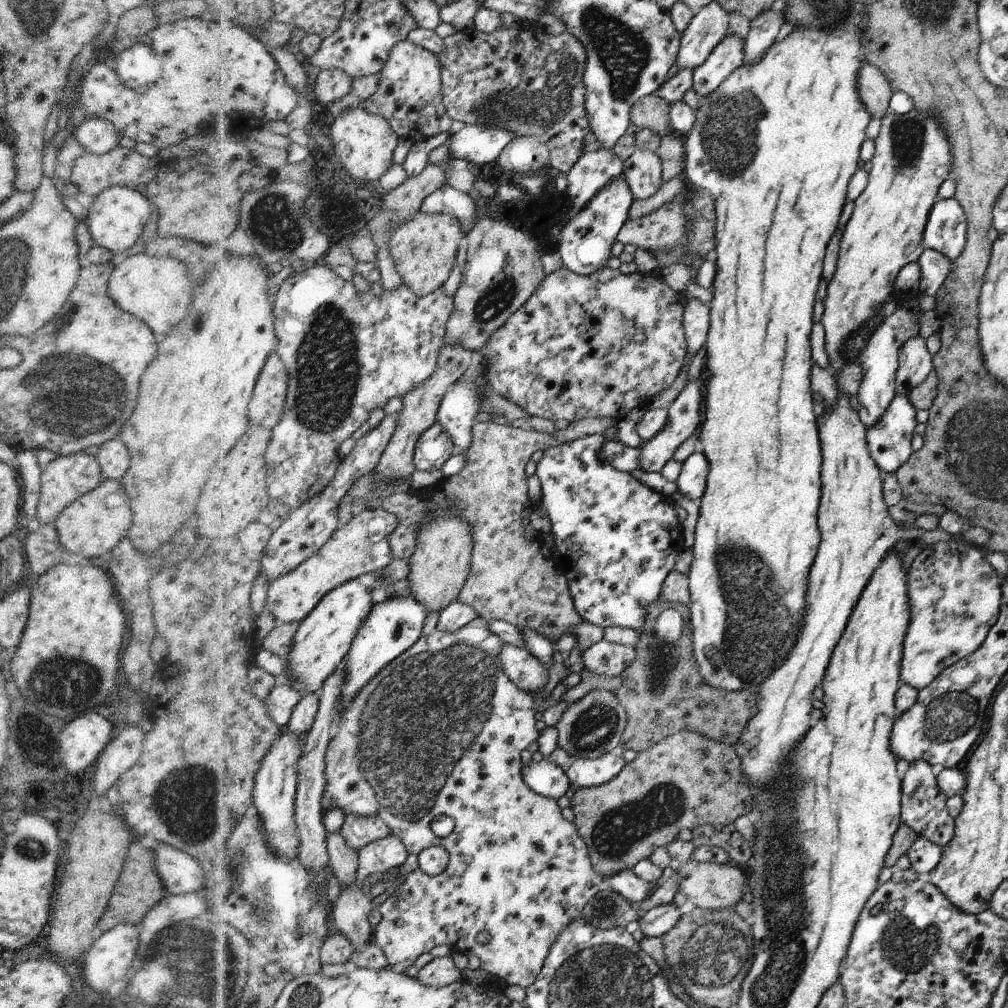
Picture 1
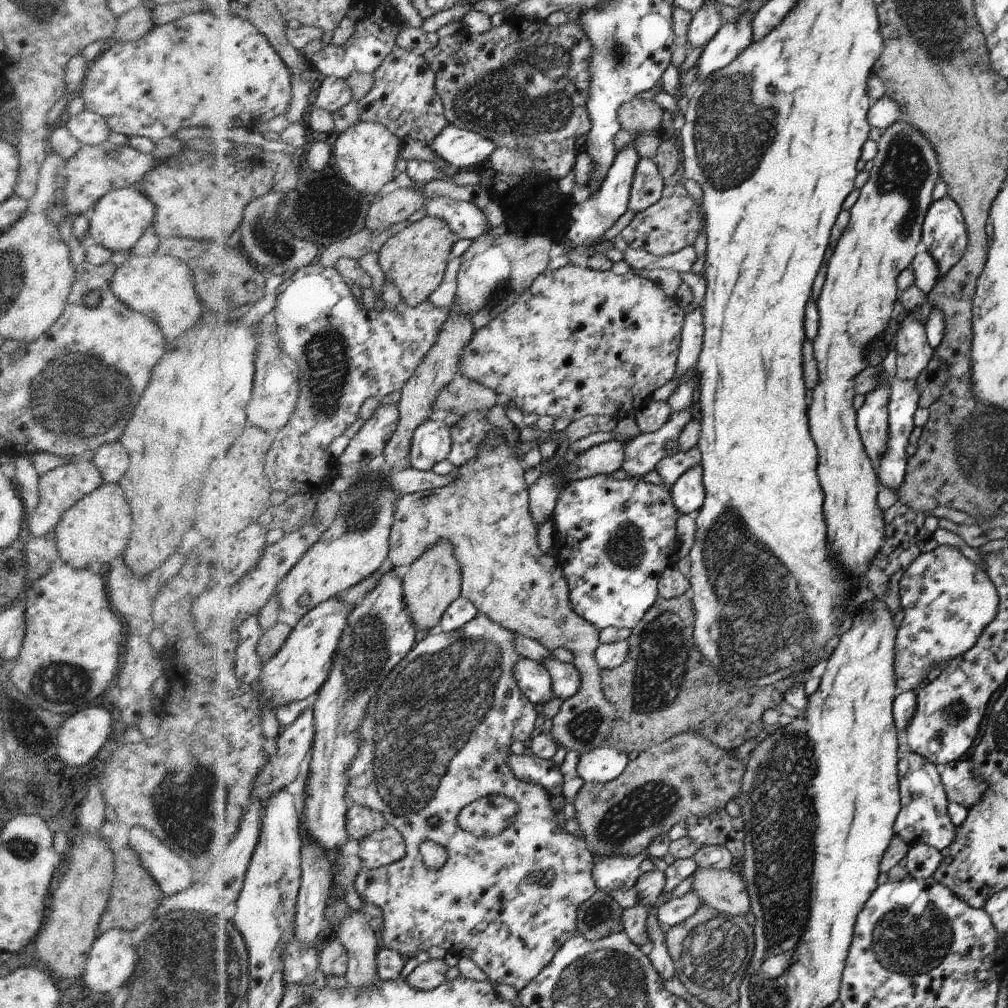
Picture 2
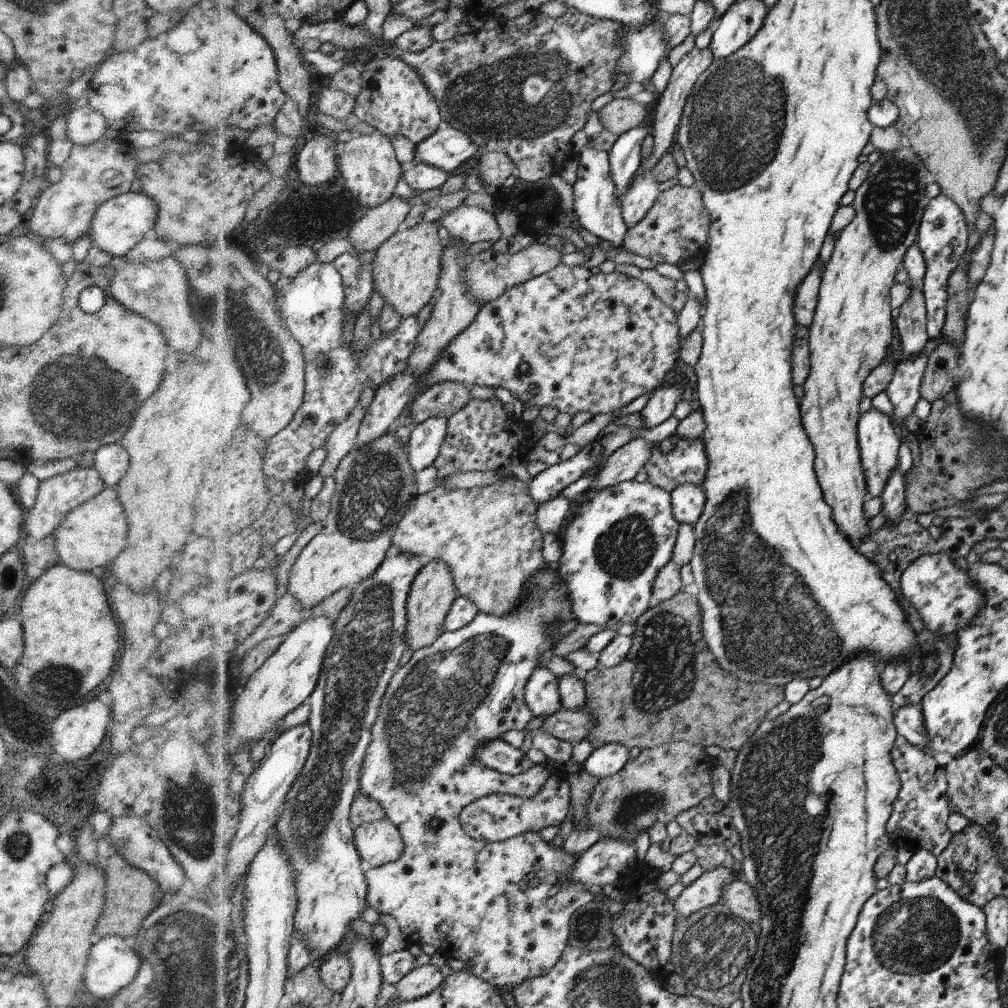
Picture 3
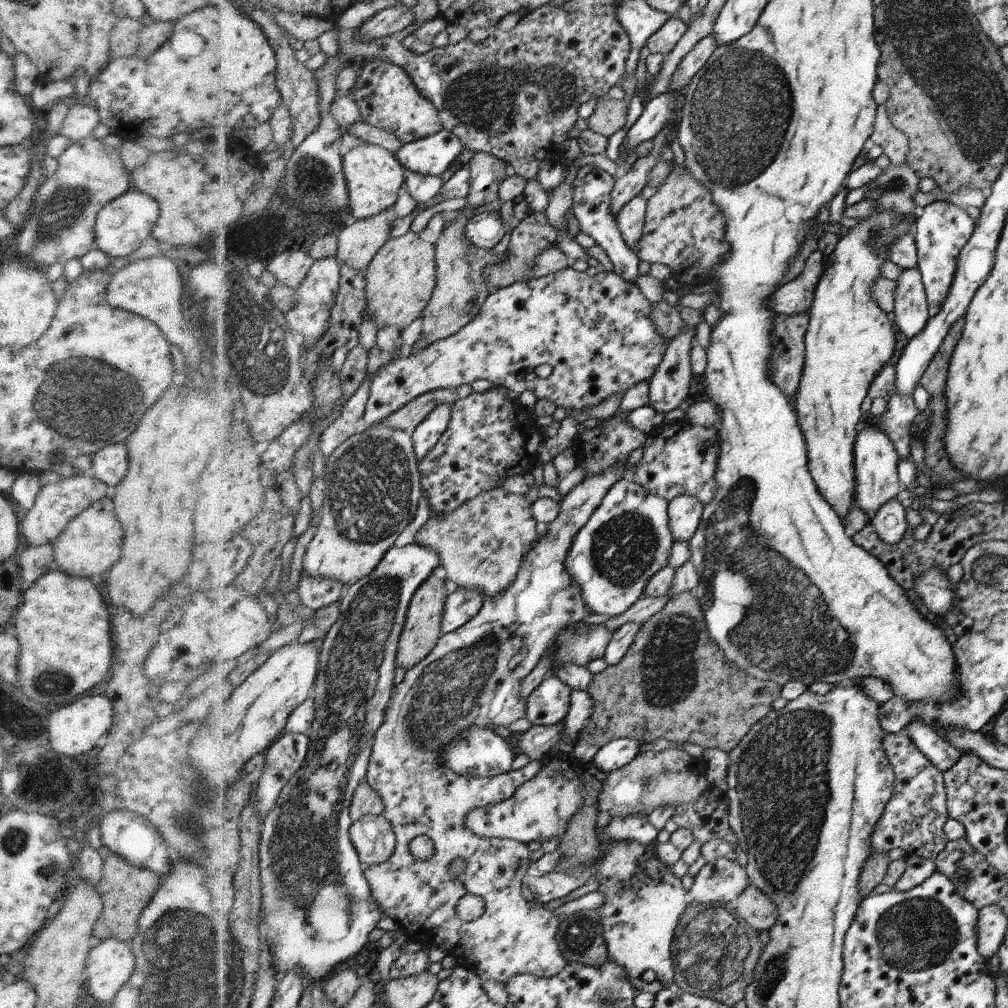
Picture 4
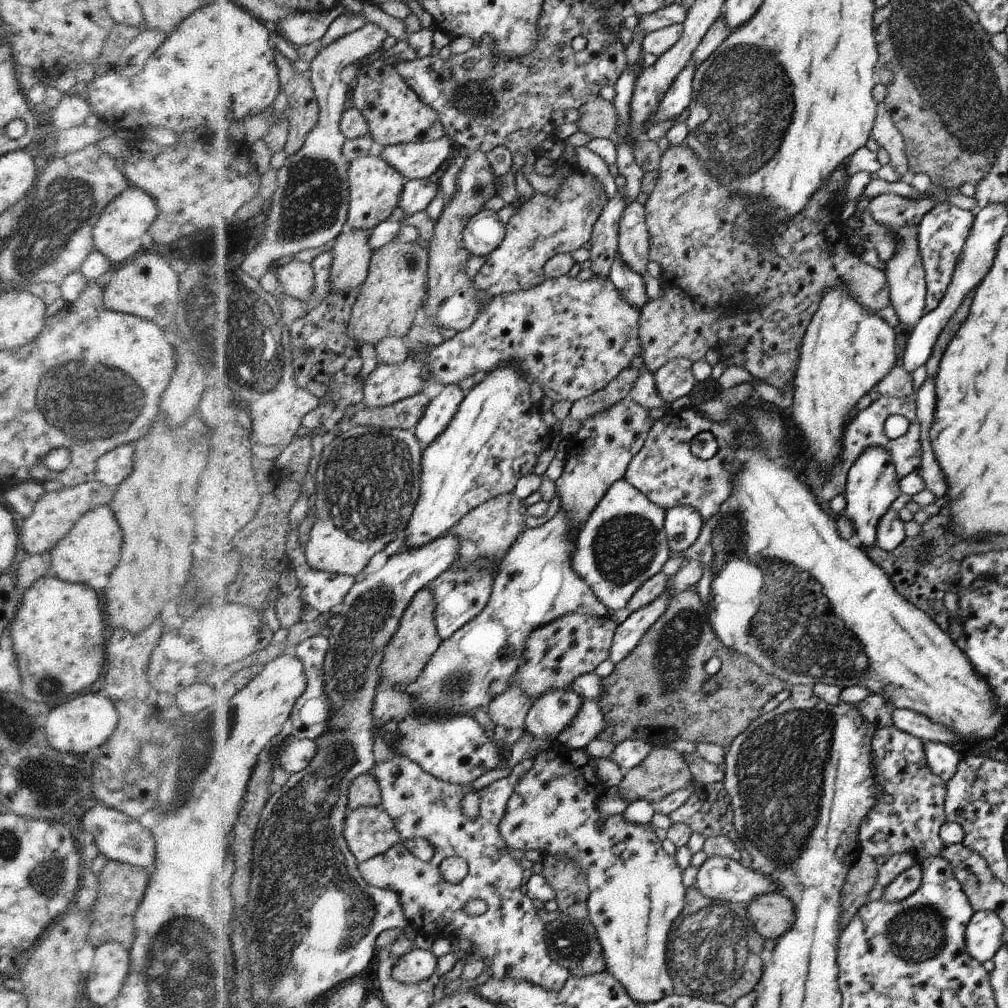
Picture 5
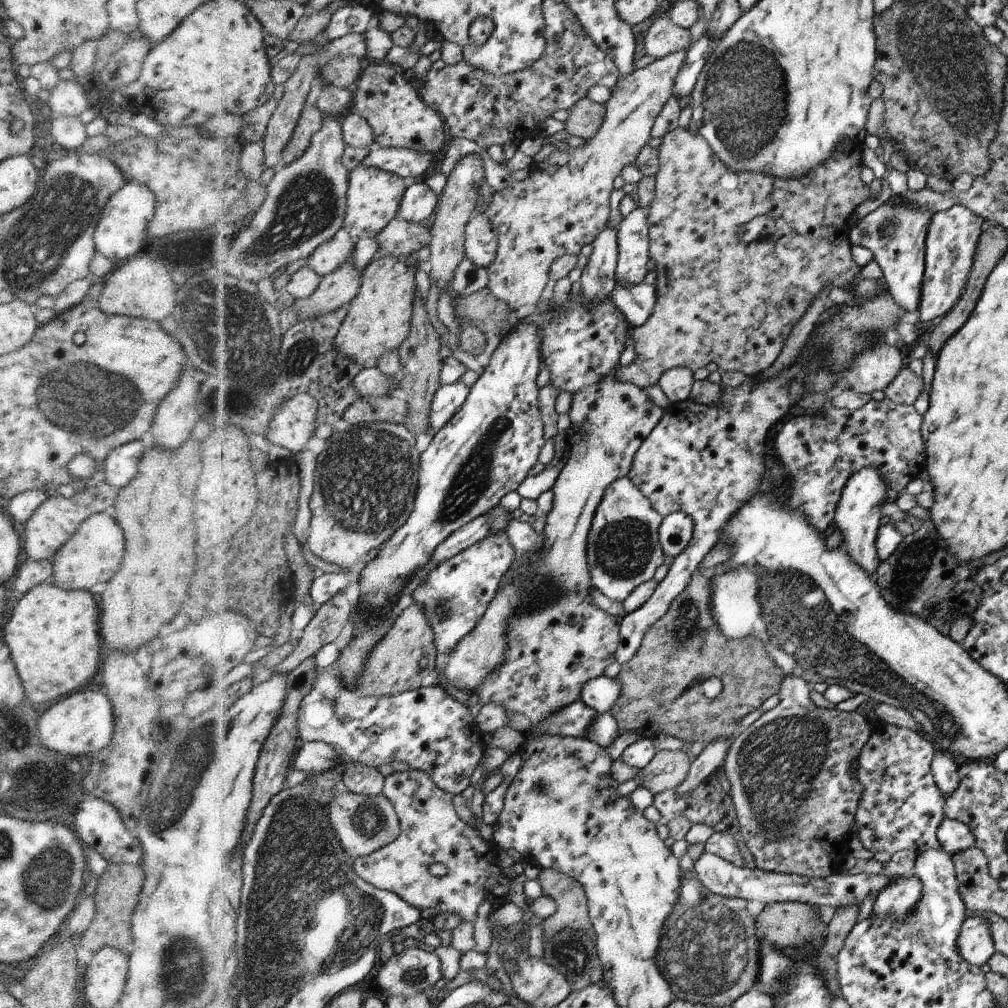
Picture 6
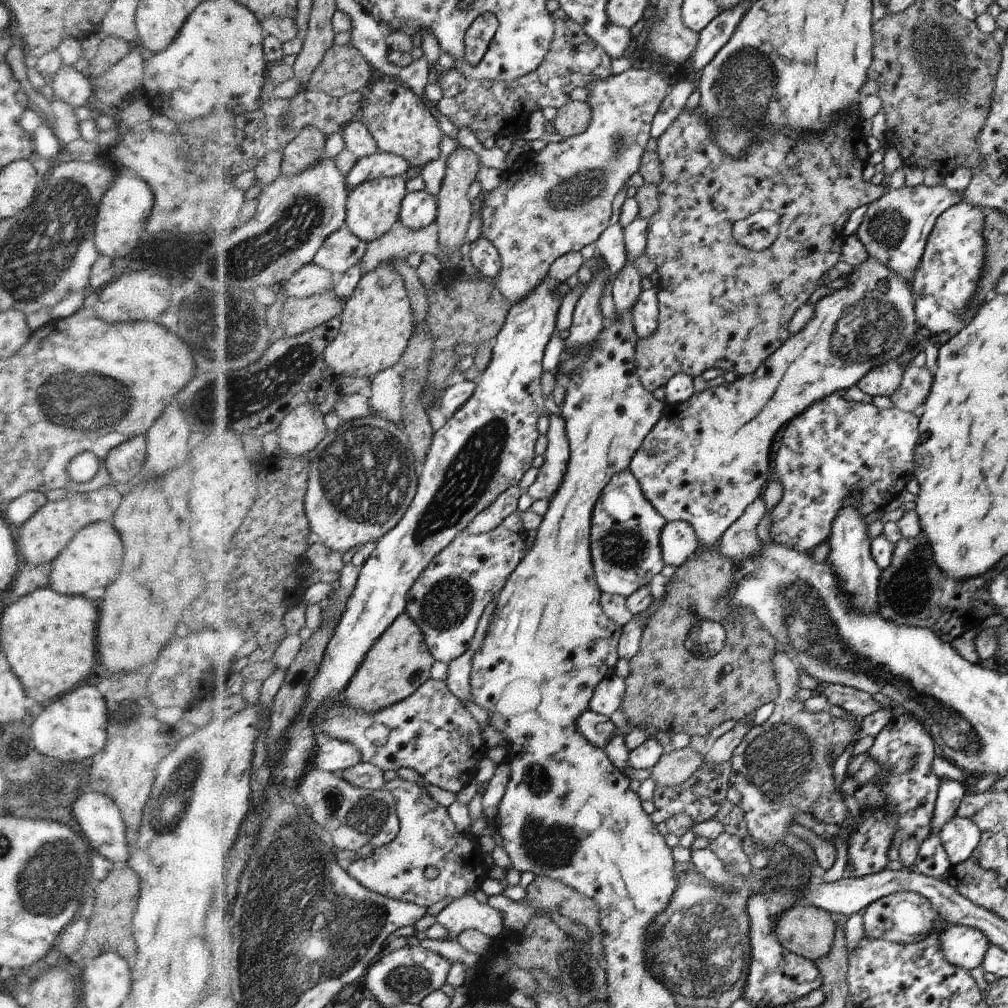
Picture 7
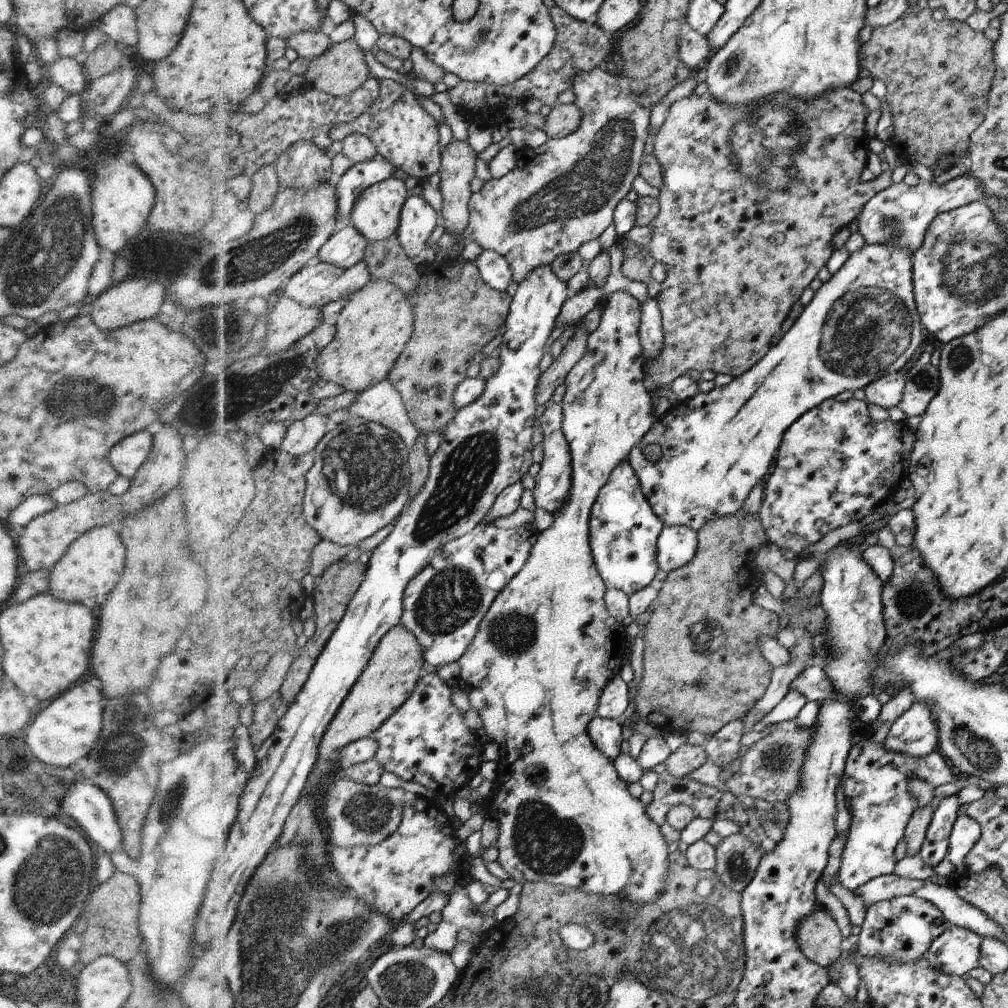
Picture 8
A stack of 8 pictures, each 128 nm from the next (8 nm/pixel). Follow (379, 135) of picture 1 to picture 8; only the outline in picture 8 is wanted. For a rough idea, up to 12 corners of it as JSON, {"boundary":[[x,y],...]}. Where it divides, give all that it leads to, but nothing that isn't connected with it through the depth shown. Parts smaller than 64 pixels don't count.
{"boundary":[[402,178],[375,184],[355,204],[354,226],[372,243],[399,232]]}

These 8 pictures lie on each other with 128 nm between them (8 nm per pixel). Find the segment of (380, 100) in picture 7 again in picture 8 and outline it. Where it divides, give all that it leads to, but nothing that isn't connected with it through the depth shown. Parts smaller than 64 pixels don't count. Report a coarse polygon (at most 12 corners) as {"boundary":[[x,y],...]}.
{"boundary":[[382,79],[381,95],[343,141],[372,138],[409,176],[441,172],[440,122],[411,88]]}

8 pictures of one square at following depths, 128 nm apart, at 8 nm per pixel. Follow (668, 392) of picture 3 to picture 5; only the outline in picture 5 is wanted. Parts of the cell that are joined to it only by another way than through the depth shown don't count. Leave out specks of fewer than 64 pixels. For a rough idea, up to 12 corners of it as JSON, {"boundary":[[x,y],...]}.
{"boundary":[[688,358],[654,372],[666,404],[689,396],[697,384]]}

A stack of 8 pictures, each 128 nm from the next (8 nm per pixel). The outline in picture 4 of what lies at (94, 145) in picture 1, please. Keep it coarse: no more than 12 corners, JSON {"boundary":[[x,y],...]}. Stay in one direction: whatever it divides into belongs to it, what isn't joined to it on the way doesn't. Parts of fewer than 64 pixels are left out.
{"boundary":[[71,99],[58,134],[72,142],[90,137],[100,123],[96,108]]}

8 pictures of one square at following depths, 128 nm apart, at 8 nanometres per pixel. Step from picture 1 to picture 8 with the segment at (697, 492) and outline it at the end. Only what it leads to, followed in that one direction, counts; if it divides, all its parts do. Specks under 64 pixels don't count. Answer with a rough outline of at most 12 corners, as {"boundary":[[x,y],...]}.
{"boundary":[[664,526],[658,561],[664,572],[687,565],[697,553],[698,532]]}

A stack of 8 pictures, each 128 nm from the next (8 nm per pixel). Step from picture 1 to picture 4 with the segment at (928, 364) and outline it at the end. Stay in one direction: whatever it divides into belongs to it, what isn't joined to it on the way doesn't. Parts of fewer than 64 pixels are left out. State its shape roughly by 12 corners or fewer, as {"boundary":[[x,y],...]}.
{"boundary":[[919,269],[895,281],[896,325],[912,339],[929,320]]}

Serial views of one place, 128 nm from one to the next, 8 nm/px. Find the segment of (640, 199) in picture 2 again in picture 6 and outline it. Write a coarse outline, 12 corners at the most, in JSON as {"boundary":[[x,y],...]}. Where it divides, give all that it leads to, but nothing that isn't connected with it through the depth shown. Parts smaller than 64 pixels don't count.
{"boundary":[[636,207],[617,226],[617,282],[649,272],[650,223]]}

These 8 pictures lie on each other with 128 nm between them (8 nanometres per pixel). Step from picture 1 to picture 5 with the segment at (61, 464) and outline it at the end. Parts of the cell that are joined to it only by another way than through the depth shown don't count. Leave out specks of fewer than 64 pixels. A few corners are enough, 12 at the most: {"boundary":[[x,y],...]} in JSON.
{"boundary":[[93,481],[44,492],[24,519],[20,544],[50,553],[114,489]]}

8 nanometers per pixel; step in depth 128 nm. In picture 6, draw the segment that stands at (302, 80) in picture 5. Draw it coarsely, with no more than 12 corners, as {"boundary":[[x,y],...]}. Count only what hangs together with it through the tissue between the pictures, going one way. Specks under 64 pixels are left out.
{"boundary":[[311,105],[283,154],[283,166],[307,153],[322,130],[323,111]]}

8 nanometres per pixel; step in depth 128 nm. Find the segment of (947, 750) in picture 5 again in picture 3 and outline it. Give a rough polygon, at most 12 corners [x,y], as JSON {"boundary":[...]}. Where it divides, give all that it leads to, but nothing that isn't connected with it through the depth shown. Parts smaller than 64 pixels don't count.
{"boundary":[[920,706],[898,708],[899,734],[916,747],[927,748]]}

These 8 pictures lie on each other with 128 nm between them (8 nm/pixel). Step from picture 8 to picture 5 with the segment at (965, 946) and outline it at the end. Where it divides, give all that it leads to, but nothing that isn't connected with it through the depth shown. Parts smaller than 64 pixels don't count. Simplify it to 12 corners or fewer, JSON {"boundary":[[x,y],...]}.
{"boundary":[[975,911],[966,932],[968,954],[991,960],[1003,946],[1003,920]]}

